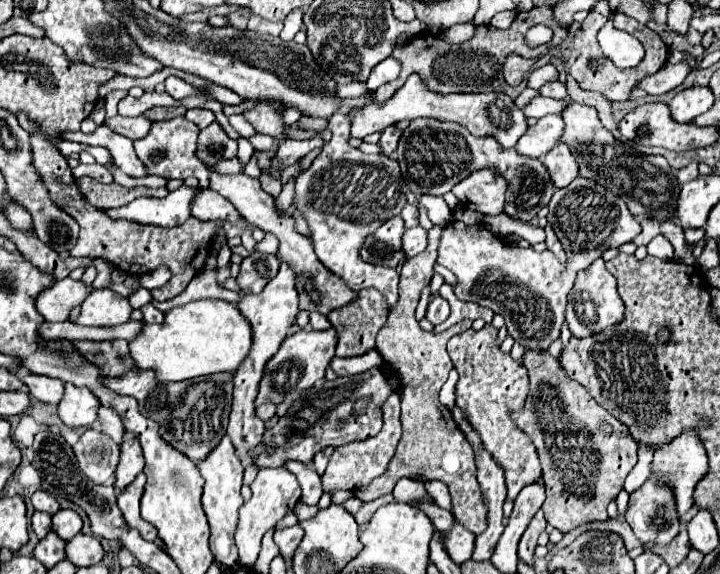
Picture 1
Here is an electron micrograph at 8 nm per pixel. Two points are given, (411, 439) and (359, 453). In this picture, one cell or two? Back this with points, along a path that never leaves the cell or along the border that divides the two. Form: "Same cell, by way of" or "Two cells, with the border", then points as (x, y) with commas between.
Two cells, with the border (354, 492), (363, 487), (363, 485), (368, 485), (373, 479), (383, 475), (387, 470), (389, 461), (395, 454), (402, 435), (400, 395)

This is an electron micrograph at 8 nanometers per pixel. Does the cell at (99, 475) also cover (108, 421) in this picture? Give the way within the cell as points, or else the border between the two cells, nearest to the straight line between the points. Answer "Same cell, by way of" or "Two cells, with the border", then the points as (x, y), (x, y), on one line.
Two cells, with the border (95, 427), (97, 427), (98, 430), (101, 430), (103, 433), (109, 435), (109, 437), (111, 437), (111, 439), (113, 439), (115, 443), (120, 444)

